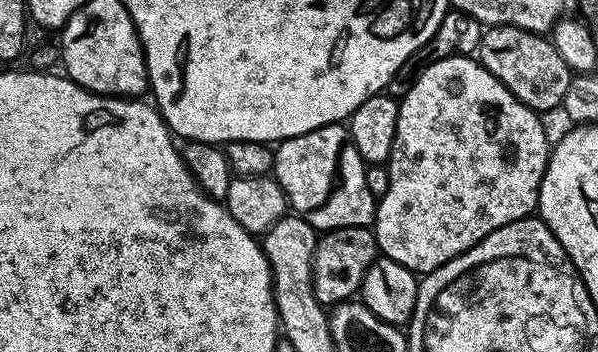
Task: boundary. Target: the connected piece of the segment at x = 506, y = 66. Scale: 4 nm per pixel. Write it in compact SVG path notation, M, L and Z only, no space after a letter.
M515 26L485 27L476 58L492 76L496 76L496 80L500 80L500 84L504 84L504 88L508 88L508 92L512 92L512 96L516 96L516 100L539 112L557 111L572 79L572 71L547 35L533 34Z

